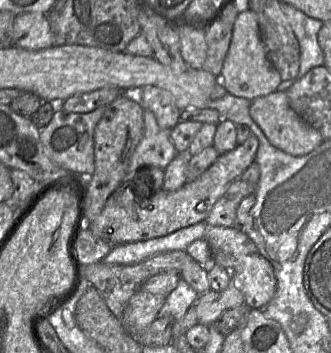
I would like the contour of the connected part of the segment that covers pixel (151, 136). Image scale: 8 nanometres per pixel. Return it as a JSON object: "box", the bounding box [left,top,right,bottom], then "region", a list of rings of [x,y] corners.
{"box":[124,109,177,181],"region":[[[144,109],[144,133],[136,147],[127,169],[124,181],[132,181],[138,170],[154,166],[165,170],[177,155],[172,141],[170,130],[158,126],[155,115]]]}

